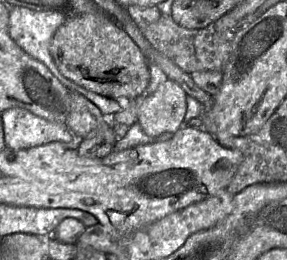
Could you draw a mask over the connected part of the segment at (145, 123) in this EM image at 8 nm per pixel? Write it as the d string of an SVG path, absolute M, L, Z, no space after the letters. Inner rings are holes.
M171 79L161 83L151 94L142 94L132 103L137 112L137 122L150 137L163 133L174 134L185 117L187 94Z

